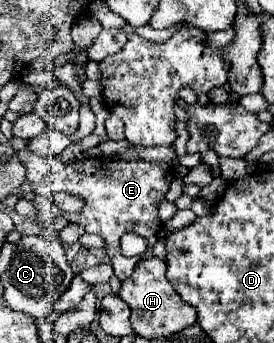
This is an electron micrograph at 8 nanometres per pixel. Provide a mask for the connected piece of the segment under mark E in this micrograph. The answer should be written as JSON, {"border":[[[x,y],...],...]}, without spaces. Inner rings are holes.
{"border":[[[20,150],[20,162],[26,166],[26,178],[32,182],[38,196],[52,198],[56,192],[68,192],[80,196],[86,204],[78,212],[68,212],[68,220],[80,224],[88,234],[100,234],[106,240],[106,254],[112,260],[114,276],[118,280],[128,280],[132,276],[140,258],[150,258],[152,248],[158,240],[158,230],[162,228],[158,218],[158,204],[164,200],[166,190],[172,180],[172,168],[168,164],[156,162],[114,162],[106,156],[82,158],[72,164],[62,164],[58,156],[36,156],[36,152]],[[124,232],[136,232],[148,238],[148,250],[136,258],[124,258],[120,254],[120,238]]]}

